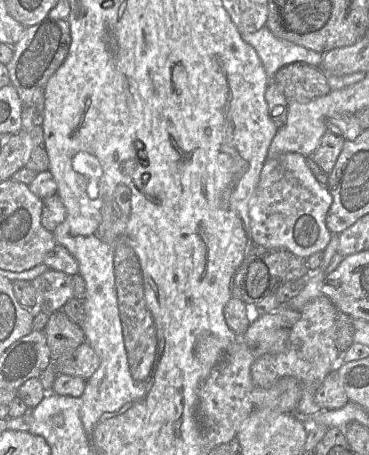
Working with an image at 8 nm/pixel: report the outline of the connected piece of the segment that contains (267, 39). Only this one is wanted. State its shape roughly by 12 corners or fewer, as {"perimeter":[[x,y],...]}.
{"perimeter":[[267,26],[241,37],[270,81],[280,68],[321,67],[322,54],[277,38]]}

